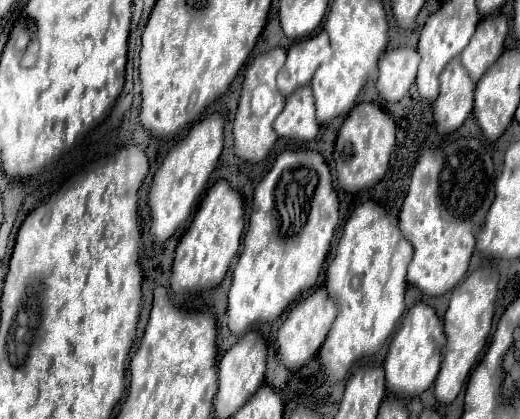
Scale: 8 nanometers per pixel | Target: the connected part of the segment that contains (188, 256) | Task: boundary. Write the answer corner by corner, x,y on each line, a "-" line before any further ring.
218,180
202,198
190,228
176,246
176,258
172,266
172,290
174,292
200,292
210,290
222,282
228,272
230,260
240,248
240,236
244,230
242,196
226,182

